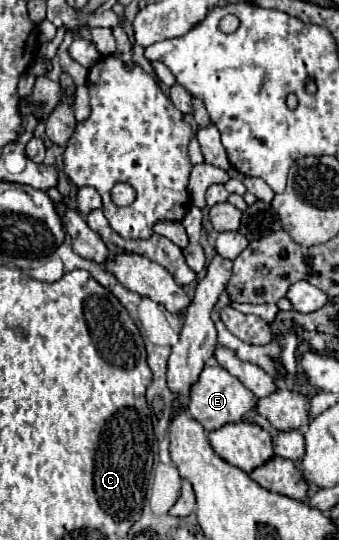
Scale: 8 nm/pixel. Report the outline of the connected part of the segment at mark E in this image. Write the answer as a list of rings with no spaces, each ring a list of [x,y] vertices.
[[[205,366],[197,384],[191,388],[191,402],[189,402],[189,416],[195,418],[205,432],[219,430],[225,424],[235,424],[235,422],[245,422],[247,414],[255,410],[257,396],[245,388],[235,376],[231,376],[225,368],[221,366]]]

